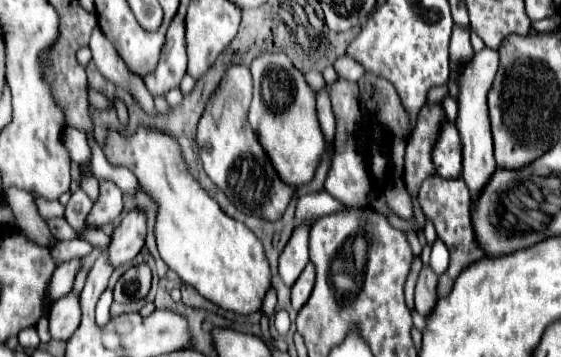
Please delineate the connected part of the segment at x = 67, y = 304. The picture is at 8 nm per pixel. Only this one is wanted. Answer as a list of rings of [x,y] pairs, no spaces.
[[[69,292],[51,306],[49,330],[53,340],[69,340],[81,322],[81,304],[79,294]]]

